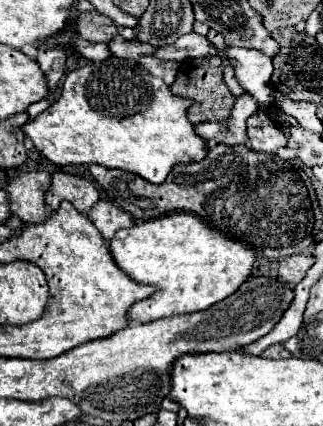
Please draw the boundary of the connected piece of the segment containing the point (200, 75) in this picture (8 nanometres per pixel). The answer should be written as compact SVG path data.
M199 57L184 61L179 67L177 79L171 85L171 93L181 99L191 99L193 105L187 109L187 119L197 125L203 121L227 121L231 109L235 105L235 97L231 97L227 85L223 83L223 65L208 65L214 57Z

